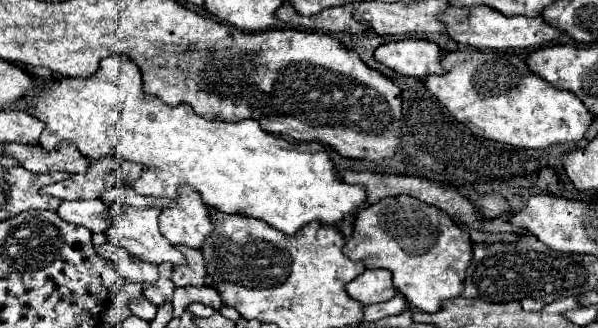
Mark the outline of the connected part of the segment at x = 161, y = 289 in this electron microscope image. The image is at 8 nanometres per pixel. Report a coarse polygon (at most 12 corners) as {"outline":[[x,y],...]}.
{"outline":[[159,265],[159,281],[143,287],[155,307],[173,299],[173,265]]}

